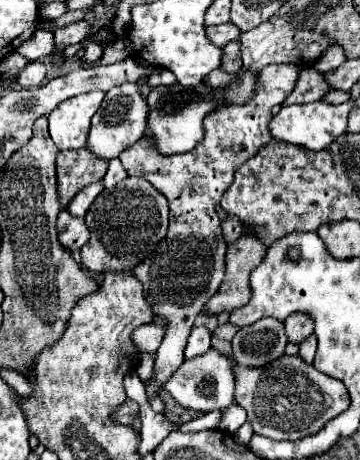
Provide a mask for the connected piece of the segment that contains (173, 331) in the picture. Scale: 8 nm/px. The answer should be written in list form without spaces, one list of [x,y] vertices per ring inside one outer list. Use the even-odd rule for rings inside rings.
[[[272,64],[260,70],[256,82],[256,94],[252,100],[240,106],[218,106],[204,118],[204,138],[190,152],[162,156],[152,142],[152,132],[146,134],[124,154],[120,154],[122,166],[128,176],[146,178],[156,186],[170,204],[170,226],[166,238],[156,246],[156,250],[134,268],[134,276],[144,286],[144,296],[152,304],[158,318],[168,320],[164,340],[156,352],[152,386],[146,388],[148,400],[158,396],[162,384],[176,372],[176,366],[184,362],[186,340],[192,330],[194,318],[204,310],[204,304],[222,284],[224,276],[224,254],[226,240],[222,236],[220,218],[216,214],[216,204],[232,184],[234,172],[254,156],[262,146],[270,142],[268,122],[272,120],[272,108],[282,104],[286,96],[294,90],[300,68],[294,64]]]

